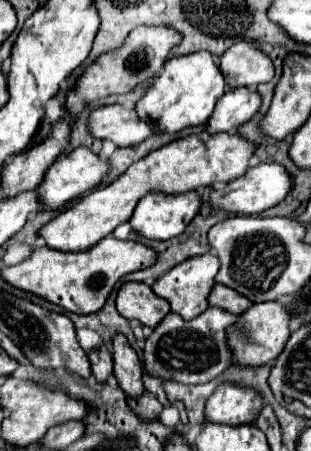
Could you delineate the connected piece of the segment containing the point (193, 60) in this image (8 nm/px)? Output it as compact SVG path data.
M194 52L188 56L174 56L164 64L164 70L150 84L148 92L138 100L136 110L138 116L156 124L156 132L178 132L188 126L204 124L212 112L216 102L228 90L226 76L222 74L218 62L210 52Z

